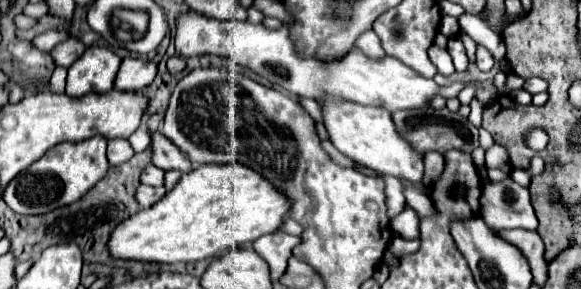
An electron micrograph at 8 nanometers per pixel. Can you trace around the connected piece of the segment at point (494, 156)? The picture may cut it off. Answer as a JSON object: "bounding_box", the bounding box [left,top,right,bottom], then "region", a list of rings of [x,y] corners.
{"bounding_box":[486,144,510,168],"region":[[[494,144],[494,146],[486,152],[486,156],[488,156],[488,164],[498,164],[498,168],[510,168],[510,164],[508,164],[508,154],[506,154],[506,150],[504,150],[502,146]]]}

